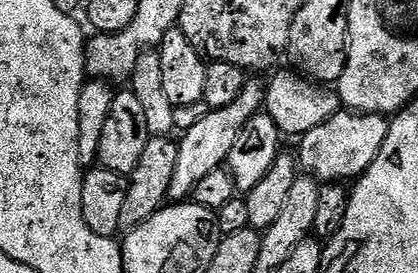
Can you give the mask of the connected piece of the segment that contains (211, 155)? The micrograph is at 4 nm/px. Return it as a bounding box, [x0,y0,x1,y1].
[169,82,263,202]

